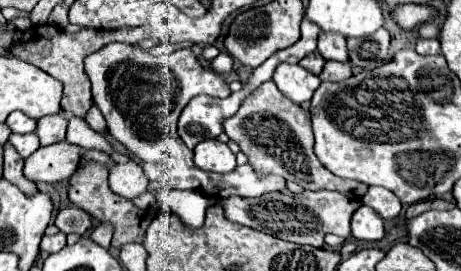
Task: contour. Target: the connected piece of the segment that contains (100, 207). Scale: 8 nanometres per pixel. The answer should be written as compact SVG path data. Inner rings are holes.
M84 166L84 170L80 170L80 174L74 174L70 178L68 194L70 194L70 202L76 208L82 208L98 222L106 222L114 228L114 234L112 234L114 250L120 250L124 244L130 244L130 242L144 242L144 232L152 222L152 212L134 208L132 200L124 200L124 198L112 194L112 190L108 188L108 170L104 170L104 166ZM134 210L136 210L136 216L134 216Z

